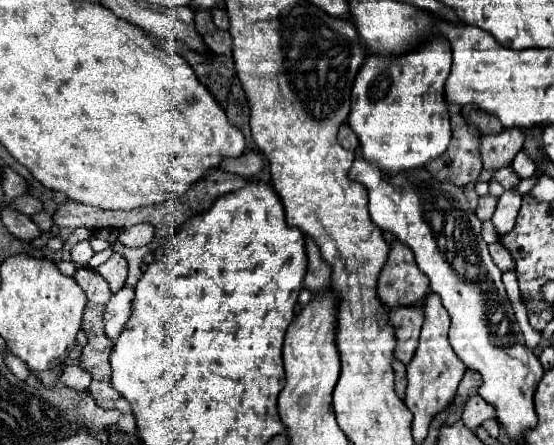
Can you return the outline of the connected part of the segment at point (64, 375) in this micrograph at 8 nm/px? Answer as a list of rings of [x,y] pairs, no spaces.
[[[64,365],[60,371],[60,383],[74,391],[86,391],[90,385],[90,375],[78,365]]]

